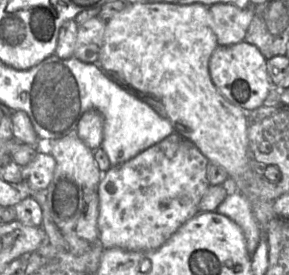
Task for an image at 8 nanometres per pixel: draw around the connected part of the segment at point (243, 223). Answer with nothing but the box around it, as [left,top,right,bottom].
[216,188,261,257]

